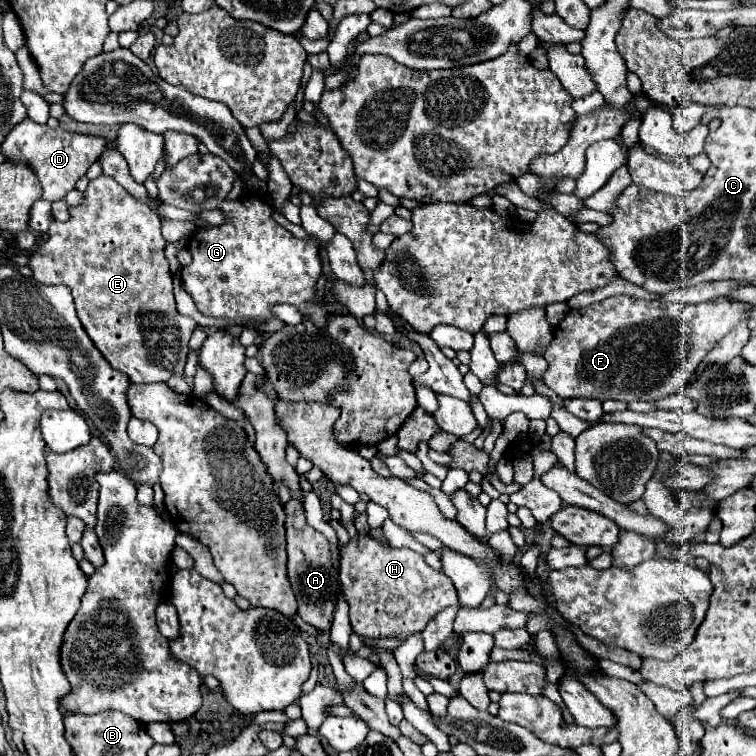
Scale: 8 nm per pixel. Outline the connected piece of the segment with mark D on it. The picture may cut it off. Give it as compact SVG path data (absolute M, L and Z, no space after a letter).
M24 118L2 142L2 152L6 152L8 160L12 162L28 162L32 164L34 172L40 176L42 188L44 188L44 200L56 202L62 200L70 190L74 190L80 176L86 174L86 170L92 166L94 160L100 158L102 150L106 148L104 136L90 136L90 134L78 134L68 132L62 128L50 128L46 124L36 124L28 118Z

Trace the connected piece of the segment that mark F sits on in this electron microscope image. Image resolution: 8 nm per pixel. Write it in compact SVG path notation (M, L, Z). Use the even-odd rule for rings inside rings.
M610 296L588 308L570 310L568 316L554 328L554 338L548 346L544 358L548 360L548 370L544 374L544 384L552 388L560 398L576 396L596 396L598 400L646 400L654 402L666 398L690 380L702 358L716 346L716 342L728 334L740 320L748 318L746 310L750 306L742 302L732 302L726 298L702 302L702 304L674 304L662 300L638 300L632 296Z

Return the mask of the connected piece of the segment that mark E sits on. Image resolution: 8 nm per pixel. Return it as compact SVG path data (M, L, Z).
M110 176L90 180L86 202L70 208L70 214L72 218L68 222L50 224L48 240L32 254L30 266L34 270L34 278L42 284L64 284L72 290L76 312L86 334L110 366L128 374L132 382L166 382L170 376L182 376L188 356L188 342L196 322L182 316L176 308L172 274L168 270L168 260L164 258L166 240L160 232L160 218Z

